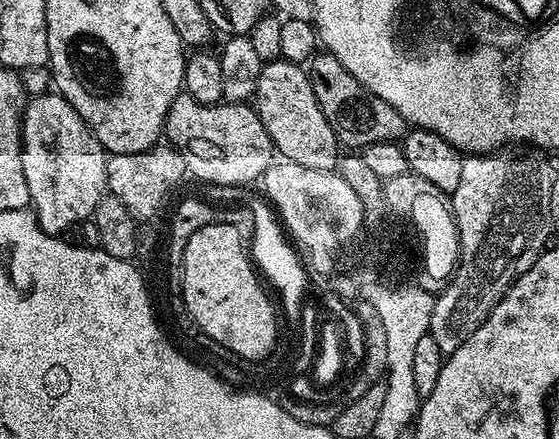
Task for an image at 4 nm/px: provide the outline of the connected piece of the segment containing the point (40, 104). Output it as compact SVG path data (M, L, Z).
M48 91L28 100L23 110L21 167L25 171L25 183L29 183L30 208L45 232L52 235L66 234L66 229L81 224L86 217L88 220L94 214L97 203L107 193L108 156L103 144L91 133L91 128L58 91Z

